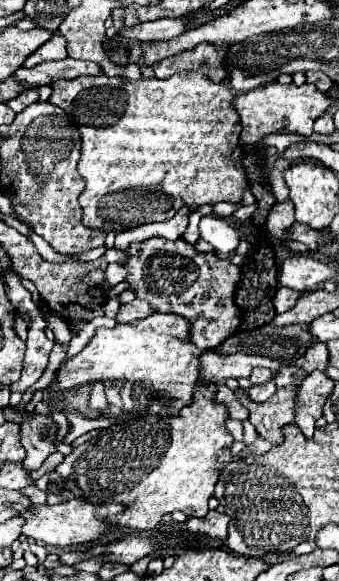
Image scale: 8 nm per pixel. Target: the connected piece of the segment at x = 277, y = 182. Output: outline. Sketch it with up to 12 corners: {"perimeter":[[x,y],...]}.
{"perimeter":[[277,158],[268,174],[275,199],[283,202],[289,198],[283,179],[289,160]]}

